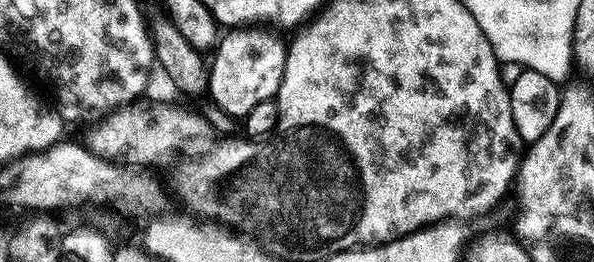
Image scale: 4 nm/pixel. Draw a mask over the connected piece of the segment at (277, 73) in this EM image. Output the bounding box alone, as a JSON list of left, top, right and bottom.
[208,26,286,118]

